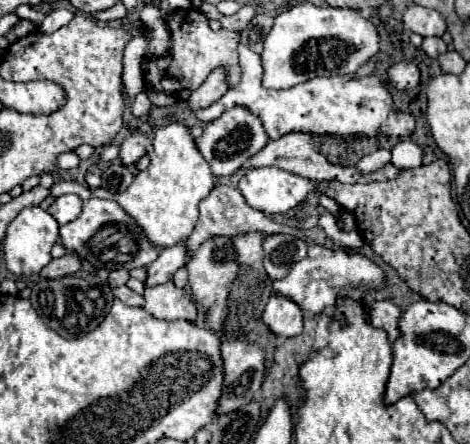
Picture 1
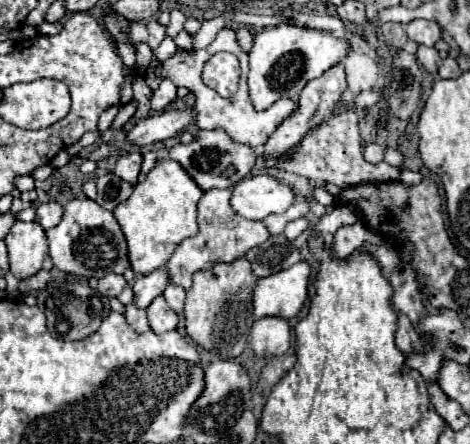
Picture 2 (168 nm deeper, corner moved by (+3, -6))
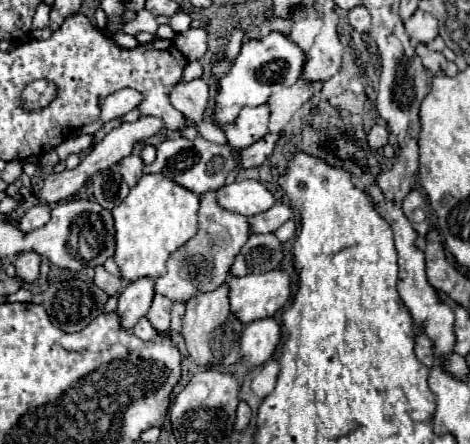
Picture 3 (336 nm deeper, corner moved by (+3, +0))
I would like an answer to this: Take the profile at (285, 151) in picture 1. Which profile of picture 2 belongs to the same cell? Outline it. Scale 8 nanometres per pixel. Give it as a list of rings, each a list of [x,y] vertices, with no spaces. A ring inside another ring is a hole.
[[[342,63],[334,65],[332,69],[328,69],[322,77],[312,79],[312,81],[302,89],[302,93],[300,93],[298,109],[294,111],[294,115],[290,115],[290,117],[270,135],[268,143],[264,145],[264,153],[262,153],[262,155],[278,155],[278,159],[282,159],[282,155],[290,155],[290,151],[292,151],[294,147],[298,147],[298,143],[302,143],[302,139],[308,135],[310,129],[318,127],[318,123],[322,123],[324,119],[328,119],[328,117],[334,113],[334,109],[336,109],[336,105],[338,105],[342,93],[346,91],[346,87],[348,87],[348,83],[346,83],[346,73],[344,73]]]

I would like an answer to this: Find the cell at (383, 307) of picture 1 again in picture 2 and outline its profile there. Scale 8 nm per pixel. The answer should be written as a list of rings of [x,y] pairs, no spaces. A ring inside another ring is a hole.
[[[398,313],[398,329],[396,329],[396,347],[402,353],[414,353],[424,349],[424,341],[414,333],[414,325],[406,319],[404,313]]]

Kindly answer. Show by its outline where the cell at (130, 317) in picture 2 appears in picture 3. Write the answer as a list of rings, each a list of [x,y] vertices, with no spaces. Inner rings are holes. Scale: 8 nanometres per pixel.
[[[142,317],[142,319],[138,321],[138,325],[132,329],[132,333],[134,333],[136,337],[140,337],[142,341],[152,341],[154,337],[158,337],[158,331],[150,325],[150,321],[148,321],[146,317]]]

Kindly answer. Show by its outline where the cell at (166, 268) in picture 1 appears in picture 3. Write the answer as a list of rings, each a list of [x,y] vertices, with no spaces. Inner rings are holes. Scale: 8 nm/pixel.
[[[138,279],[132,281],[120,295],[116,315],[120,319],[122,329],[132,329],[140,317],[144,317],[150,309],[154,297],[154,279]]]

